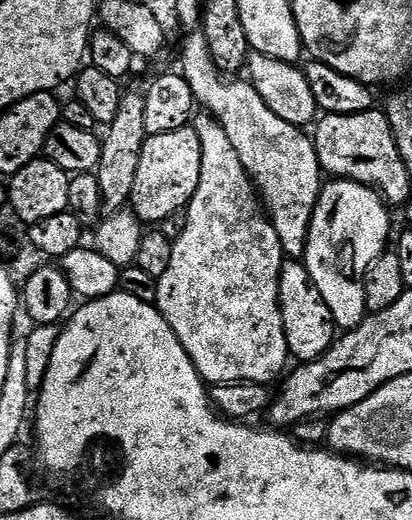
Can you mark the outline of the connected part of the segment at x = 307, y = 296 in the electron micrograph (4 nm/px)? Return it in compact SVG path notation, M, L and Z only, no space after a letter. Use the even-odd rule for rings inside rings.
M285 260L281 264L281 279L279 280L279 300L281 301L281 315L283 328L287 336L290 355L298 363L313 362L329 351L335 341L335 327L333 317L323 304L323 296L319 296L319 288L311 280L304 261Z

